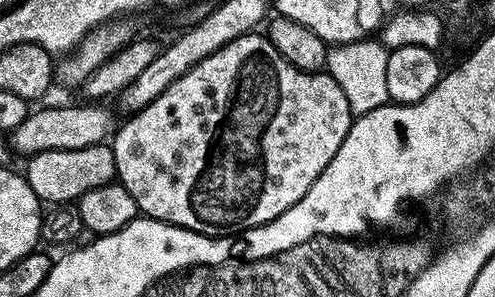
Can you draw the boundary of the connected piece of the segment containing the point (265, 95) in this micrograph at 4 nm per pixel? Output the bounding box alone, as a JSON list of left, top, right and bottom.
[113,36,353,237]

